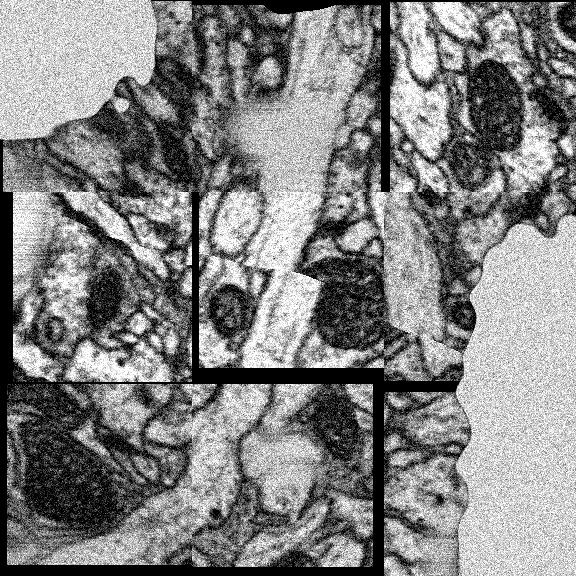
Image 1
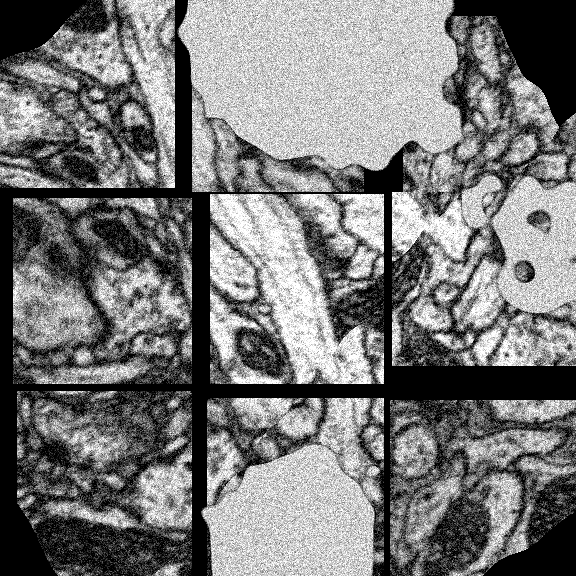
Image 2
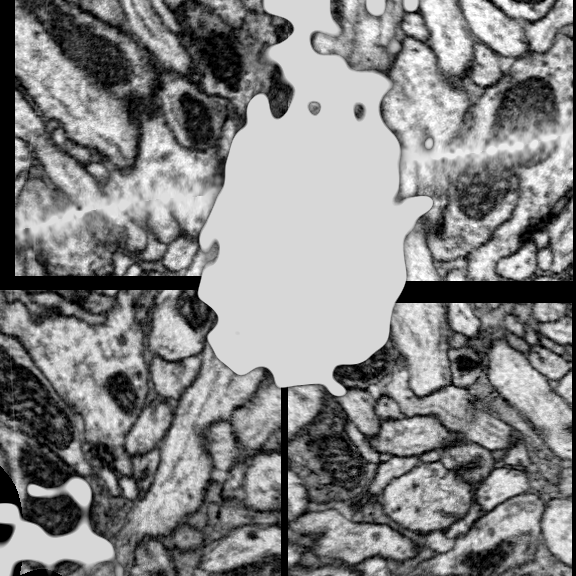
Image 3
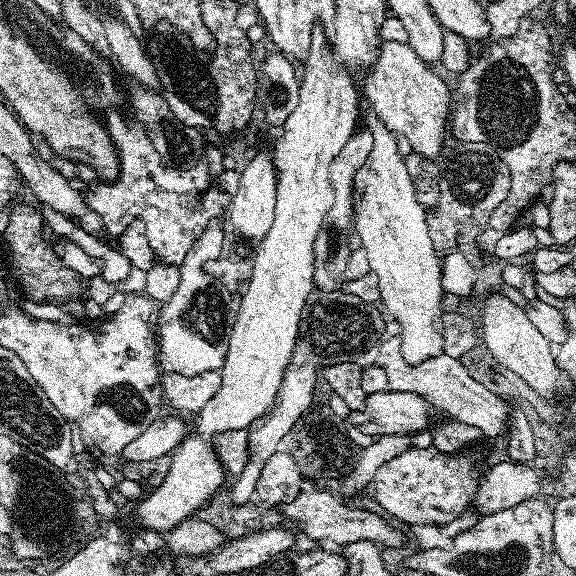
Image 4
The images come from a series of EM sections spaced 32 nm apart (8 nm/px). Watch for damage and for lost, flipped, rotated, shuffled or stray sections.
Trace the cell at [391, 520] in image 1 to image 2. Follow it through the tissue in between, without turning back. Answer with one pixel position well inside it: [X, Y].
[499, 450]

